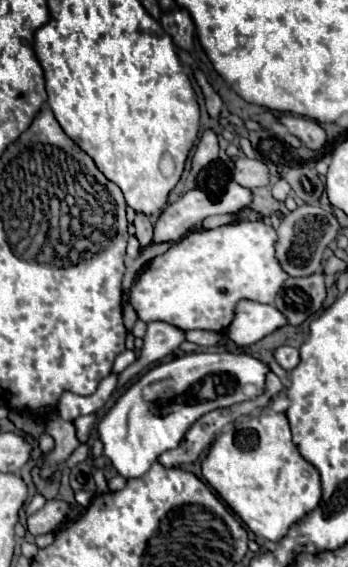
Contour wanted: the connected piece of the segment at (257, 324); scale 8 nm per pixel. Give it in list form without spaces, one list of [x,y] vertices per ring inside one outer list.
[[[239,300],[225,334],[237,346],[249,346],[275,332],[283,324],[287,324],[287,320],[275,306],[253,300]]]

